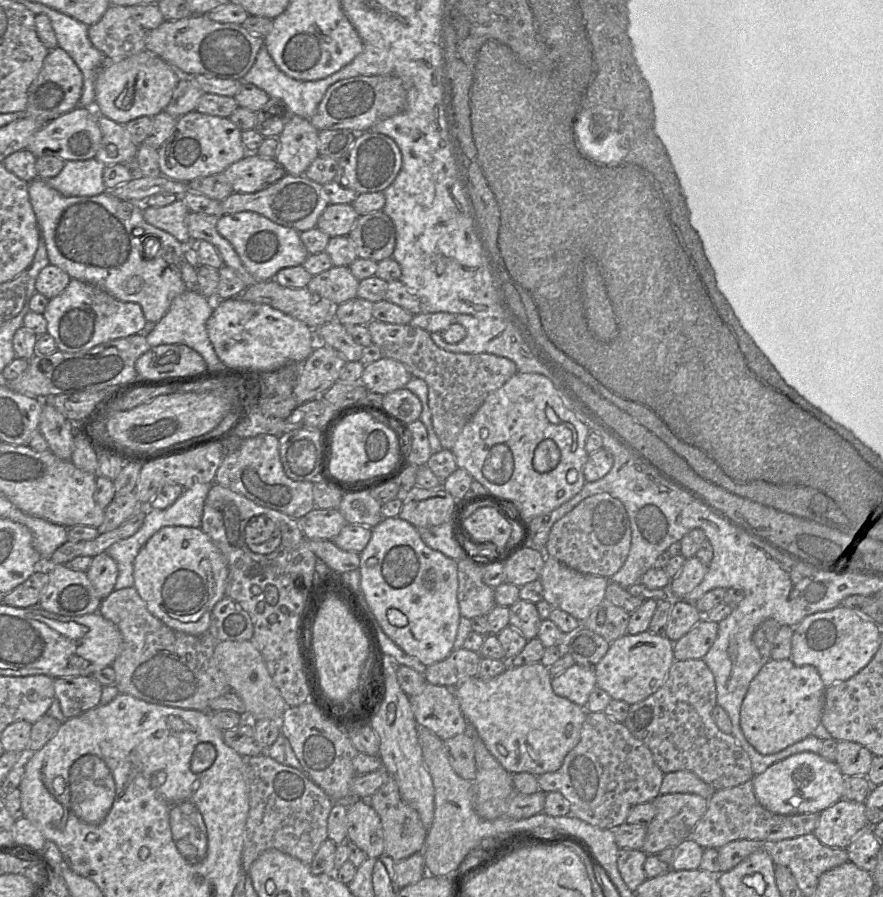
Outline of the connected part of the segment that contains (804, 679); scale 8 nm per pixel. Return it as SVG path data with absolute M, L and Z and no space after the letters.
M791 659L766 660L751 681L741 706L744 736L763 755L776 754L812 736L821 723L826 688L814 666L796 666Z

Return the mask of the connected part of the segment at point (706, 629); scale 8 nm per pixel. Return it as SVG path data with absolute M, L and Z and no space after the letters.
M703 617L694 627L673 644L677 661L703 659L718 635L718 623Z

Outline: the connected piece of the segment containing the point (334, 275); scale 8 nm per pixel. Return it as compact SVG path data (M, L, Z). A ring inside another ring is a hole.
M332 266L317 275L312 276L308 288L339 306L355 297L359 280L352 274L348 266Z

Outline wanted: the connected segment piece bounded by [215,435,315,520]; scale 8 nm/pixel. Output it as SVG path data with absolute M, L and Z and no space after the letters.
M258 435L242 440L239 448L228 452L219 466L215 483L239 493L254 503L299 520L315 508L314 482L295 481L289 478L282 465L279 436Z

